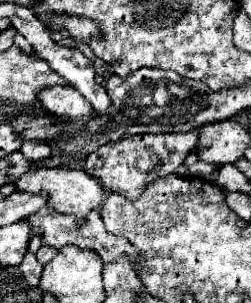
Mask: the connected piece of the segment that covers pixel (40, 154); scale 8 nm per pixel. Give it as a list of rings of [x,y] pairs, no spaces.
[[[26,141],[21,146],[20,152],[28,159],[41,161],[52,152],[52,148],[47,143],[40,143],[39,141]]]

